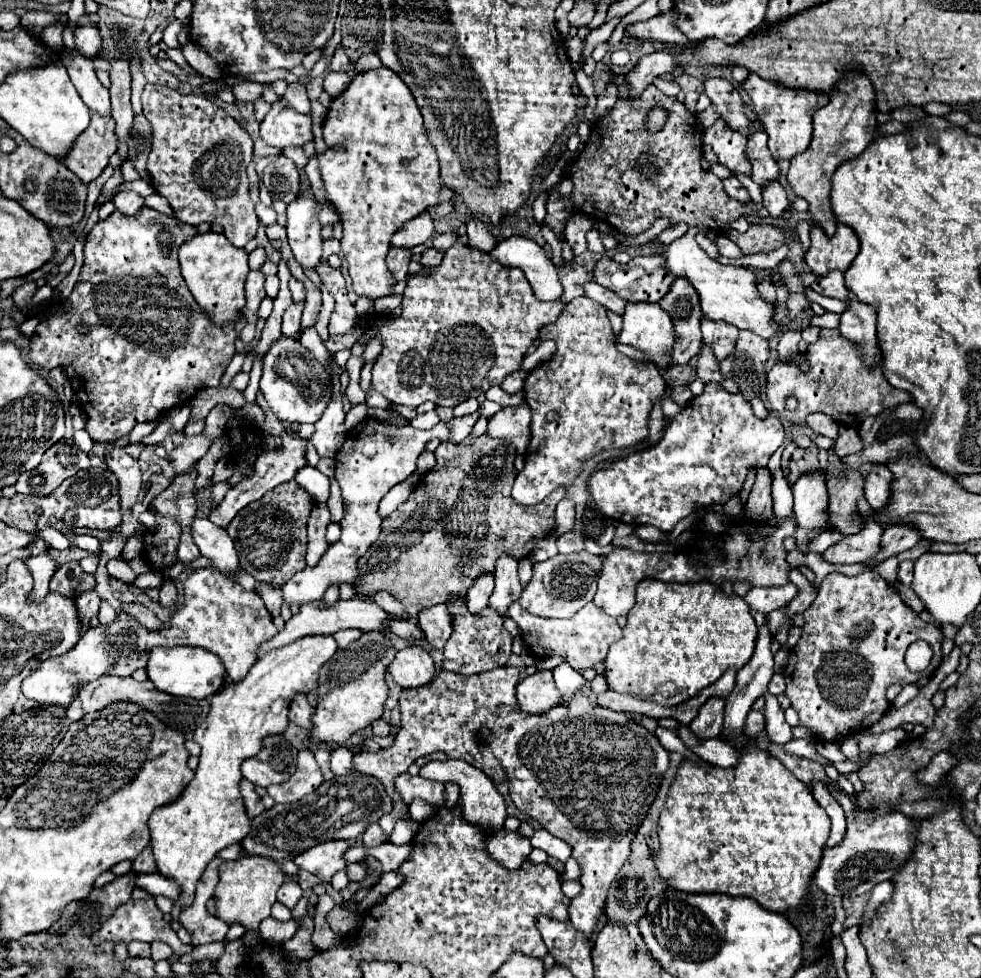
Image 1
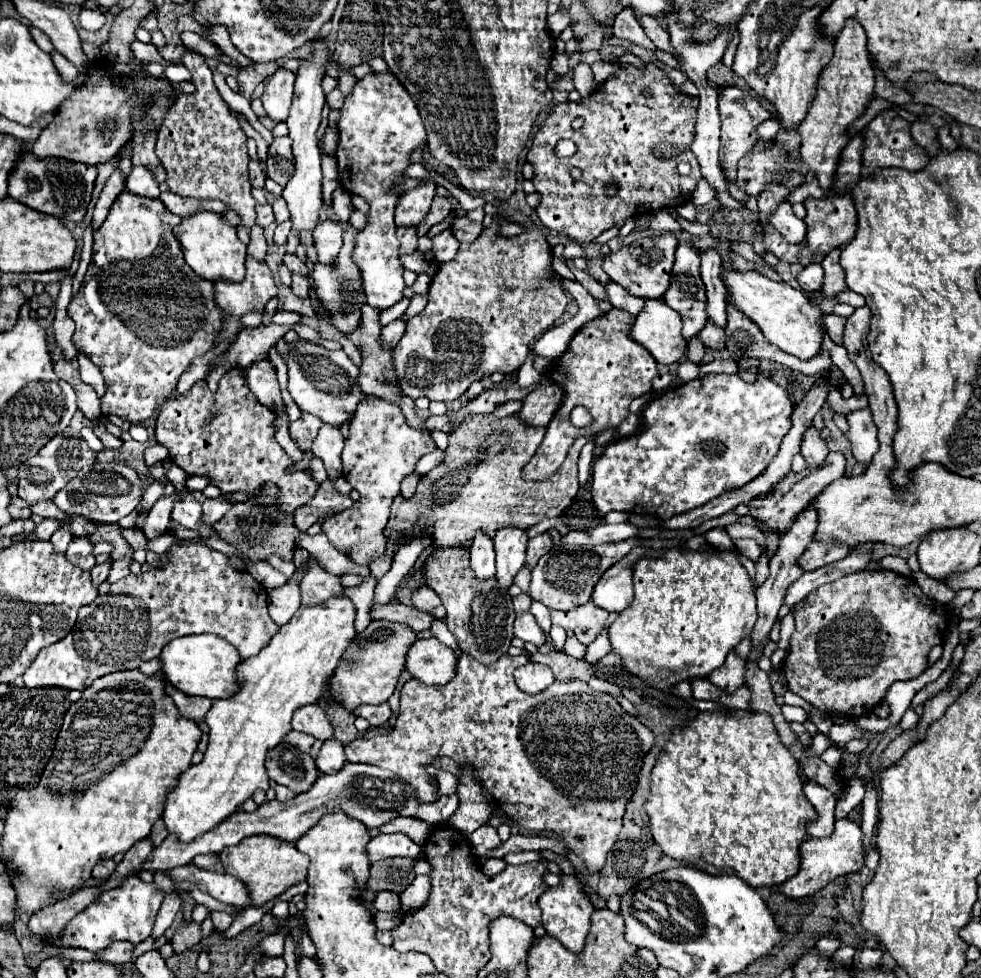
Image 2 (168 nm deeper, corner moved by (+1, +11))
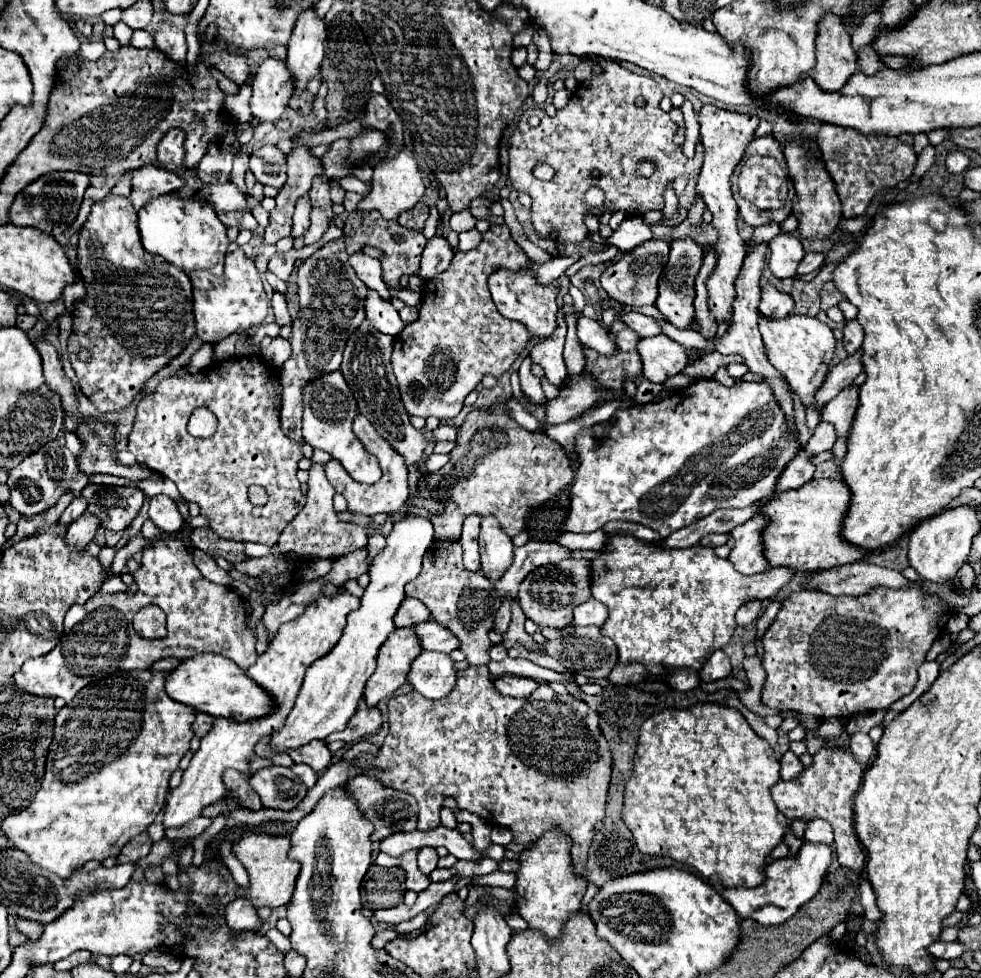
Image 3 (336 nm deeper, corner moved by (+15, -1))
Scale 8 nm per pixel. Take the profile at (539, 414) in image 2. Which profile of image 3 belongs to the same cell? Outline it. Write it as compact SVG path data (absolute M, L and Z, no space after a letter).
M568 376L564 386L560 388L558 398L548 400L546 404L546 418L540 424L542 430L548 426L556 426L562 422L568 422L580 414L584 414L594 402L606 400L606 396L596 388L594 380L588 380L588 376Z

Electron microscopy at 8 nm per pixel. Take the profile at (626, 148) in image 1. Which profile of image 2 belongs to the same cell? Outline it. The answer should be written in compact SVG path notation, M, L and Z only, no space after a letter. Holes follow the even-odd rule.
M653 63L646 64L642 70L632 64L622 64L590 96L580 98L580 102L556 104L548 118L540 124L540 130L536 132L532 148L526 156L534 168L532 182L542 198L536 208L540 222L550 230L586 244L594 242L614 224L622 226L628 216L640 216L660 208L676 208L686 204L696 188L696 182L702 178L696 156L688 150L678 158L658 160L652 154L652 146L658 142L690 146L696 136L696 114L698 98L676 90L668 74ZM646 90L650 96L644 96ZM574 118L584 118L584 126L580 130L570 128ZM562 138L574 140L574 156L558 158L554 154L556 142ZM680 162L688 162L692 166L688 176L678 174ZM572 168L582 170L578 180L572 178ZM610 180L616 180L620 188L618 196L614 198L602 196L602 184Z

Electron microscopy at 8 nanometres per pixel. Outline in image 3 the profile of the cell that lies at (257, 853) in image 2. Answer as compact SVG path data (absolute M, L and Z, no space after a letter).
M242 836L236 844L232 844L232 854L244 864L248 872L248 886L236 886L236 894L240 898L248 898L254 908L262 906L284 906L292 898L296 876L300 872L300 864L288 860L288 836L280 836L280 840L268 840L266 836Z

